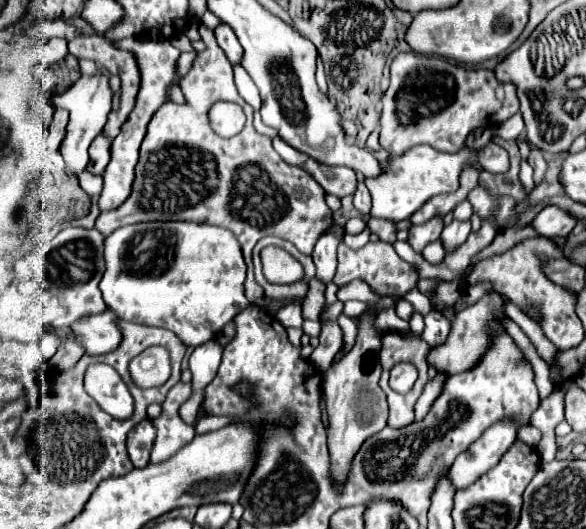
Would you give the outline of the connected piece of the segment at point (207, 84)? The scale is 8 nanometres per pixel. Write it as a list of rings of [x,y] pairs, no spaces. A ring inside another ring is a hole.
[[[200,25],[200,37],[202,37],[202,41],[206,43],[206,49],[202,51],[202,53],[198,53],[198,57],[196,57],[196,61],[194,61],[194,67],[190,69],[190,73],[186,75],[186,77],[182,77],[180,79],[180,89],[182,89],[182,93],[184,93],[184,97],[186,97],[186,105],[176,105],[176,103],[172,103],[172,101],[168,101],[168,103],[164,103],[156,113],[154,113],[154,117],[152,117],[152,121],[148,123],[148,133],[146,133],[146,137],[144,137],[144,143],[142,143],[142,147],[140,147],[140,159],[138,159],[138,163],[136,163],[136,181],[132,183],[132,195],[128,195],[128,199],[126,199],[126,203],[124,205],[120,205],[120,207],[116,207],[116,209],[112,209],[112,211],[102,211],[100,215],[98,215],[98,219],[96,219],[96,223],[94,223],[94,227],[106,237],[106,235],[110,235],[112,231],[116,231],[118,227],[124,227],[124,225],[132,225],[132,223],[142,223],[142,221],[194,221],[194,223],[210,223],[210,225],[218,225],[218,227],[224,227],[224,229],[230,229],[234,235],[236,235],[236,239],[240,241],[240,245],[242,245],[242,253],[244,253],[244,259],[246,259],[246,265],[248,265],[248,277],[246,277],[246,283],[244,283],[244,287],[246,287],[246,299],[250,301],[250,303],[254,303],[256,299],[262,299],[262,297],[268,297],[268,299],[274,299],[274,301],[282,301],[282,303],[292,303],[292,301],[296,301],[296,299],[302,299],[304,295],[306,295],[306,291],[308,291],[308,281],[312,279],[312,277],[316,277],[316,267],[314,267],[314,263],[312,263],[312,257],[308,257],[310,253],[312,253],[312,249],[314,249],[314,243],[318,241],[318,237],[334,223],[332,221],[332,211],[328,209],[328,205],[324,203],[324,189],[308,175],[308,173],[304,173],[300,167],[290,167],[288,163],[284,163],[282,159],[280,159],[280,155],[274,151],[274,147],[272,147],[272,141],[268,139],[268,137],[264,137],[264,135],[258,135],[256,133],[256,129],[254,129],[254,125],[252,125],[252,107],[238,95],[238,91],[236,91],[236,85],[234,85],[234,77],[232,77],[232,65],[230,65],[230,61],[228,61],[228,57],[224,55],[224,51],[218,47],[218,43],[216,43],[216,37],[214,37],[214,31],[212,29],[208,29],[208,27],[204,27],[204,25]],[[216,101],[232,101],[232,103],[244,103],[244,113],[246,113],[246,127],[244,127],[244,131],[240,133],[240,135],[234,135],[232,139],[222,139],[222,137],[218,137],[212,129],[210,129],[210,123],[208,123],[208,111],[210,111],[210,107],[212,107],[212,103],[216,103]],[[266,245],[276,245],[276,247],[280,247],[280,249],[284,249],[284,251],[288,251],[296,261],[304,261],[304,281],[298,281],[298,283],[292,283],[292,285],[272,285],[272,283],[268,283],[266,281],[266,277],[262,275],[262,263],[260,263],[260,251],[266,247]],[[252,249],[254,249],[254,269],[256,269],[256,281],[262,285],[262,289],[264,289],[264,295],[262,295],[262,289],[260,289],[260,285],[256,285],[256,281],[254,281],[254,271],[252,271]]]

